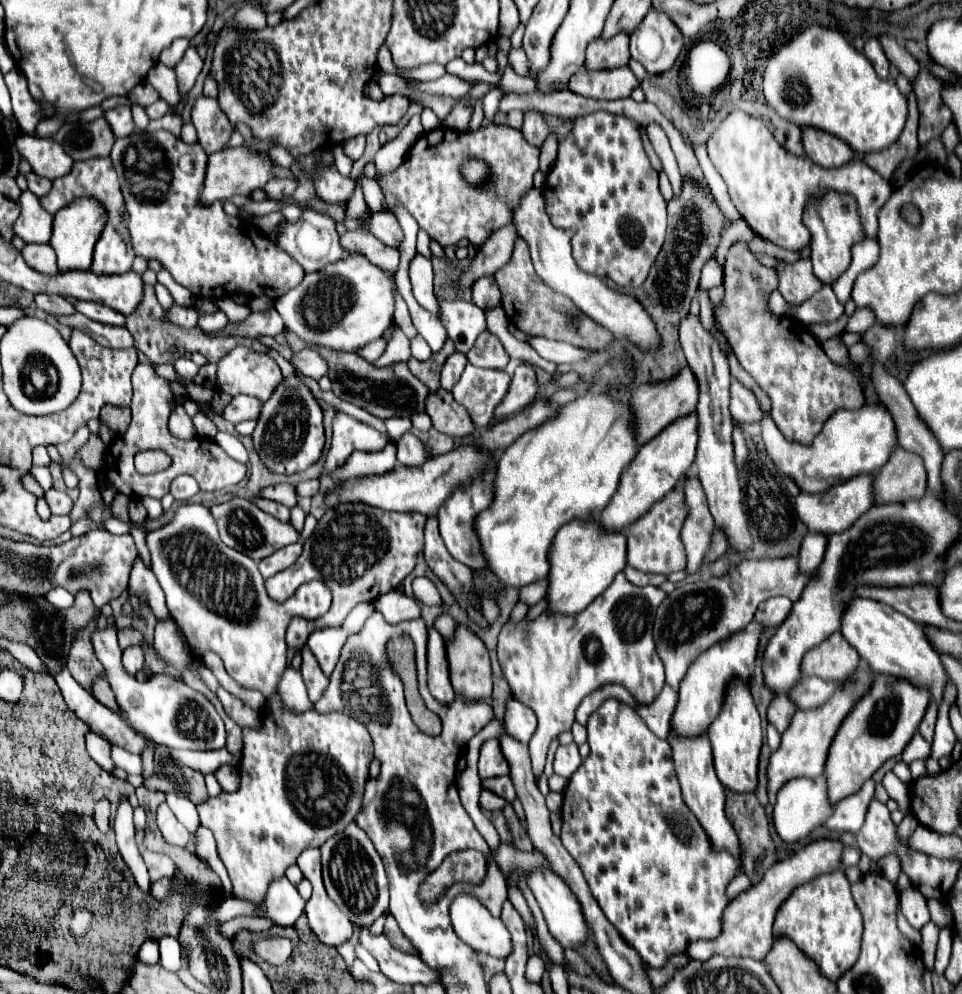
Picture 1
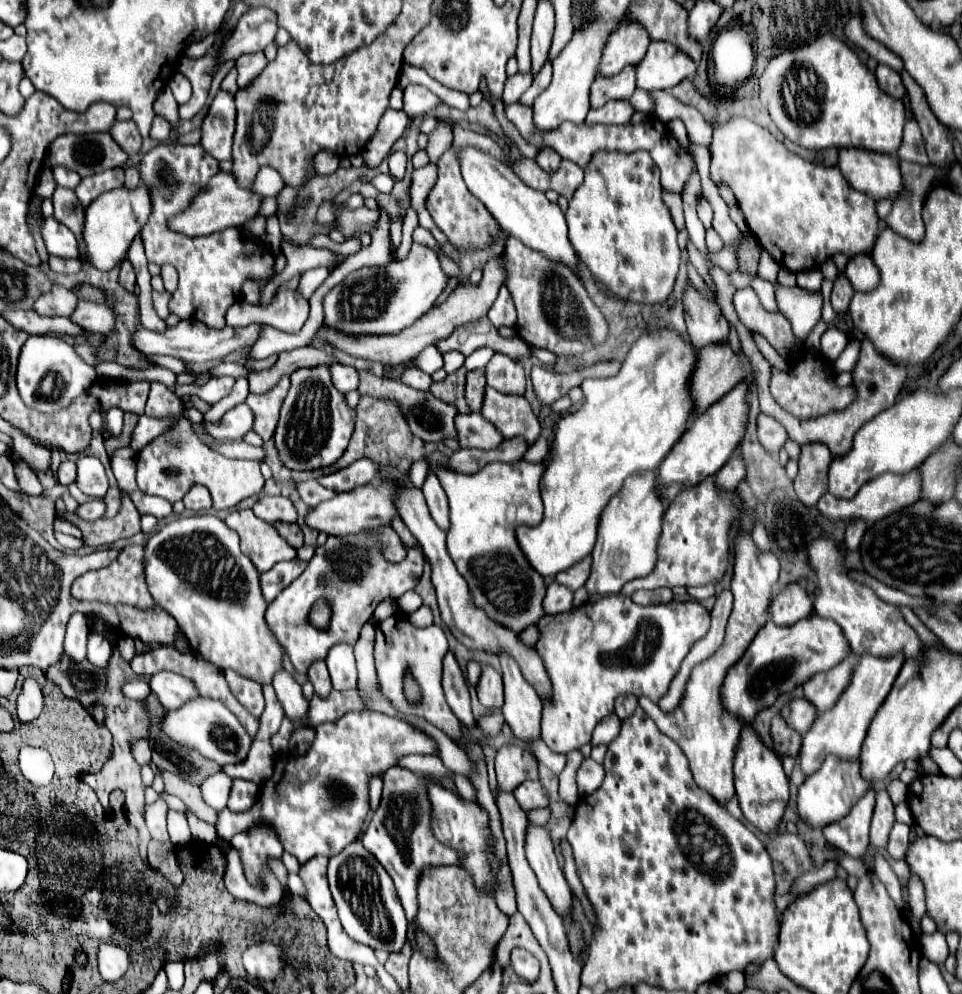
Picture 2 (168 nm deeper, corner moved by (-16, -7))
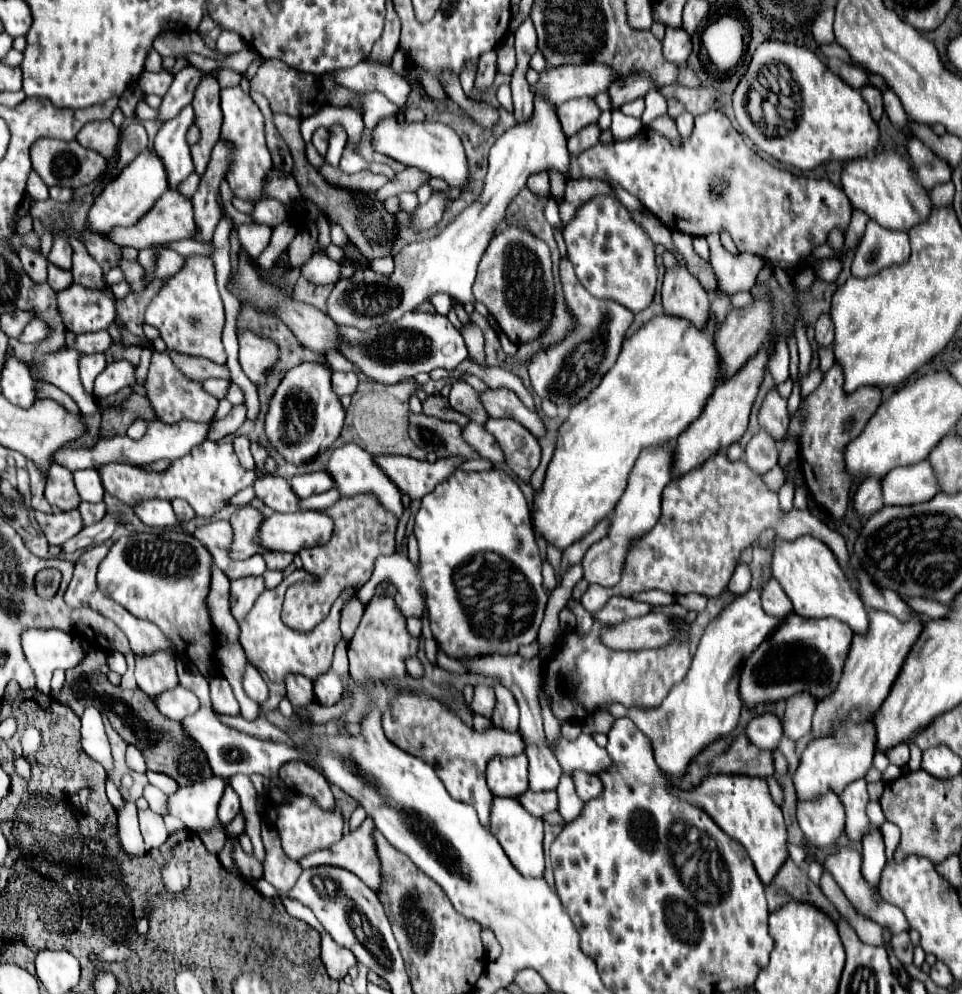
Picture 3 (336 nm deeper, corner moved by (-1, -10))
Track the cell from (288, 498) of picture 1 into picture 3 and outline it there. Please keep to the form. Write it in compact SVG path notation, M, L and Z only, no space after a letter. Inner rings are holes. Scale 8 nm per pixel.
M243 506L239 508L231 518L233 526L233 546L231 546L231 558L249 558L257 552L257 530L259 524L263 522L263 516L257 508L253 506Z

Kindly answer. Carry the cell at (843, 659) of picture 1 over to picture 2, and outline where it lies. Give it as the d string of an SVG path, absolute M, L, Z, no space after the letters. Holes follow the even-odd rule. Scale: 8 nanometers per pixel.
M848 653L830 671L808 679L808 683L804 683L804 697L812 701L820 713L824 709L830 709L836 703L836 699L844 693L844 687L848 687L848 679L852 677L856 663L858 657L854 653Z

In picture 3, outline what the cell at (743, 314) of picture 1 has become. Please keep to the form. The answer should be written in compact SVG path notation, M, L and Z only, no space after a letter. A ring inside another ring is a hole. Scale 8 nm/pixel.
M771 390L759 410L759 426L771 434L775 442L781 442L787 436L789 428L789 414L787 414L787 400Z

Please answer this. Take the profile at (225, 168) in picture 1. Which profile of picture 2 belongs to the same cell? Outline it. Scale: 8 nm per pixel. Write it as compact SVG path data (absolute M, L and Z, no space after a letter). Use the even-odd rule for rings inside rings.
M220 171L196 195L192 205L184 213L176 215L170 221L170 227L174 231L186 233L190 237L194 237L194 235L210 235L210 233L222 231L226 227L234 227L234 225L242 227L248 219L252 219L258 213L260 205L262 205L262 197L258 193L254 193L252 187L240 187L232 171Z

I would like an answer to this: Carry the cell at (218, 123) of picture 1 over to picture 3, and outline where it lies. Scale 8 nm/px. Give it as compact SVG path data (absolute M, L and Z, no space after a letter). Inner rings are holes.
M203 74L201 82L197 84L197 92L193 98L193 108L195 108L195 124L201 130L201 140L199 144L191 146L193 162L195 162L195 174L203 174L209 162L211 148L219 140L221 134L221 108L219 108L219 82L211 74Z

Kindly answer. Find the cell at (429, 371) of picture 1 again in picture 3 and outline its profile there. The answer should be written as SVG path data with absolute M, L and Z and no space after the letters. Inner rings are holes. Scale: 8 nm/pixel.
M429 396L425 402L423 402L423 412L427 416L433 416L433 418L439 418L439 420L447 420L447 422L457 422L461 426L467 426L469 424L469 416L463 416L463 414L457 414L447 398L441 398L441 396Z

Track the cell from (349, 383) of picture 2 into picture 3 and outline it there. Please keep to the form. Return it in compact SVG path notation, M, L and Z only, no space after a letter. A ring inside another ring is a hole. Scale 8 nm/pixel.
M333 372L333 390L337 396L353 394L357 390L357 374L355 372Z

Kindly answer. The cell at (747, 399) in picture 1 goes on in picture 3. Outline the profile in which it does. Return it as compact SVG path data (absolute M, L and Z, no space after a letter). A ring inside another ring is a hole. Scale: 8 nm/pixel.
M759 430L745 446L745 462L759 476L777 466L777 454L777 442L765 430Z

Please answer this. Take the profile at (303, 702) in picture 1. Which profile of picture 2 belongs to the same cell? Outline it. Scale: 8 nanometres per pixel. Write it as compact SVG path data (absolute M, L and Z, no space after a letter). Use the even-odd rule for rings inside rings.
M278 671L272 681L278 701L282 703L286 717L294 723L294 729L314 729L308 725L308 699L302 693L302 685L288 671Z

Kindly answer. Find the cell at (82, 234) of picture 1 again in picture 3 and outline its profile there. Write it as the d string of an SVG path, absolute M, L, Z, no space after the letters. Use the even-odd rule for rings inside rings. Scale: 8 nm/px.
M147 148L121 172L119 178L107 184L101 196L91 204L87 214L89 230L93 234L103 234L115 226L131 226L153 206L153 202L157 202L157 198L165 190L169 190L169 182L167 182L167 172L163 168L163 162L153 148Z

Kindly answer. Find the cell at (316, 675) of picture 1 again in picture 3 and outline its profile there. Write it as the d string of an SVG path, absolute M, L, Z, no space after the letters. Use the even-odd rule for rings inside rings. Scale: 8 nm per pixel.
M287 674L287 698L293 706L307 706L313 702L313 682L301 674Z

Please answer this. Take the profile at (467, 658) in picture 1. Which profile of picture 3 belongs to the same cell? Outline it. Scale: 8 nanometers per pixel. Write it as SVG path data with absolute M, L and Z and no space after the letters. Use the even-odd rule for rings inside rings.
M477 686L475 688L475 698L471 704L471 710L475 714L481 714L485 718L491 718L491 712L495 708L495 692L491 686Z

